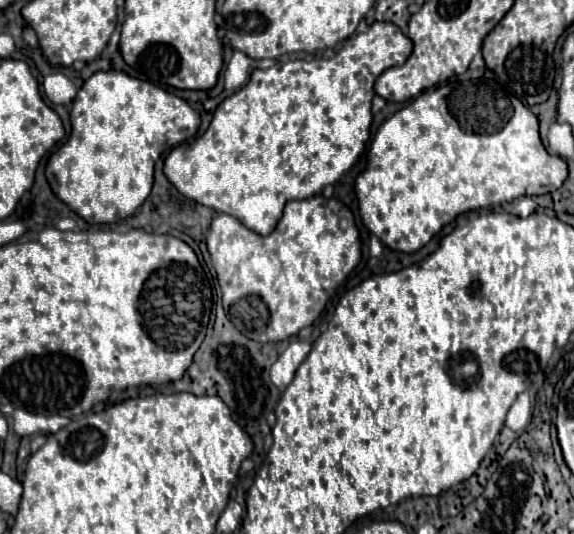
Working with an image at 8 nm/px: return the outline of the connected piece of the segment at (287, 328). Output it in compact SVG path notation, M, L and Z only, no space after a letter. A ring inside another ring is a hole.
M324 196L288 202L282 220L270 236L252 232L230 214L218 214L210 224L206 244L218 274L226 316L246 338L256 342L288 340L310 326L322 314L332 290L336 290L360 262L360 234L350 208L336 198L328 200Z

